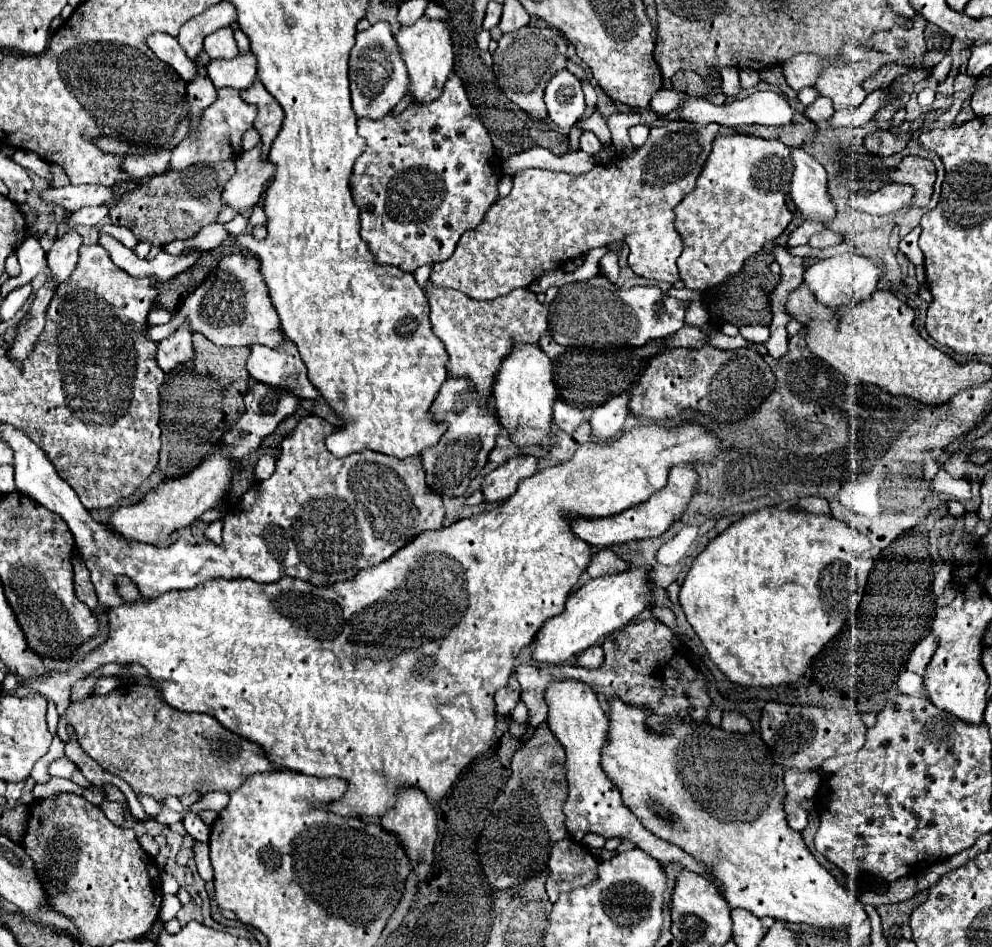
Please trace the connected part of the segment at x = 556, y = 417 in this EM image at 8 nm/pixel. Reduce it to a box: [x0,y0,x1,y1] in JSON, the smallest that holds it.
[553,401,583,433]

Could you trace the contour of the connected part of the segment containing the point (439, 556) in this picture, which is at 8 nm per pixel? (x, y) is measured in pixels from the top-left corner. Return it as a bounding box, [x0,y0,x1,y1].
[19,421,737,817]

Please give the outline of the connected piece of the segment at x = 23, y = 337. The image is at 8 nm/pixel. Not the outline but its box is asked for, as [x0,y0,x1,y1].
[7,279,59,361]

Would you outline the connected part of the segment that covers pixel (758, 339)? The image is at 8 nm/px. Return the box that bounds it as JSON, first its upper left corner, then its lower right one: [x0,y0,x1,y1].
[739,325,769,343]

